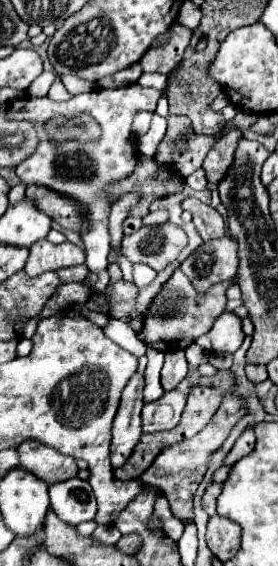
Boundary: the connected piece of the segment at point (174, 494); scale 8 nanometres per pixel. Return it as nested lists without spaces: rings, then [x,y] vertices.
[[[224,395],[222,399],[222,405],[218,407],[218,411],[214,413],[212,421],[192,439],[188,441],[182,441],[182,443],[176,443],[176,445],[170,445],[166,449],[160,451],[160,455],[154,459],[154,463],[140,475],[140,481],[144,485],[150,485],[150,487],[158,487],[170,501],[170,509],[174,513],[174,517],[186,521],[186,519],[192,519],[192,497],[194,497],[194,491],[206,471],[206,461],[208,461],[208,455],[212,451],[216,451],[222,441],[228,437],[230,429],[234,427],[234,423],[246,413],[246,407],[244,403],[236,397],[236,395]]]

